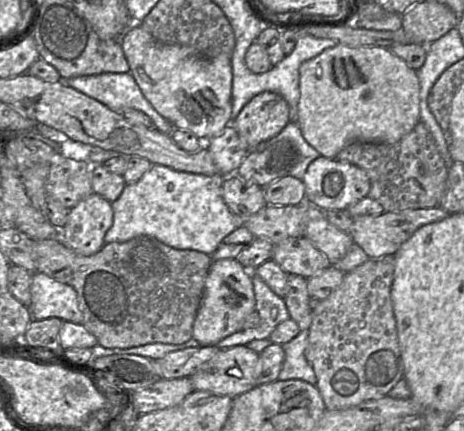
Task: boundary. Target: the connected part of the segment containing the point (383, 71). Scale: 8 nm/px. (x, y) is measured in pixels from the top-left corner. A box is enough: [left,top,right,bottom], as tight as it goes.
[296,44,420,158]

